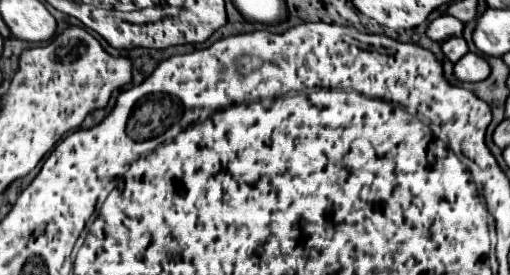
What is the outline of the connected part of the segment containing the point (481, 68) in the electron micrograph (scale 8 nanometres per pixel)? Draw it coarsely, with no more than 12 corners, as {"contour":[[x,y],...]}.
{"contour":[[466,53],[454,63],[460,81],[484,81],[488,61],[478,53]]}

